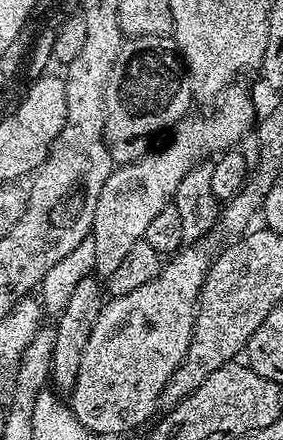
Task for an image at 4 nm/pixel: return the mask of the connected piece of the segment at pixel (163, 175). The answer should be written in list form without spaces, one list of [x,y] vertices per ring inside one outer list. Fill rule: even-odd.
[[[236,88],[224,90],[215,102],[217,105],[212,117],[184,117],[176,122],[170,133],[172,138],[161,149],[146,154],[141,161],[132,161],[129,165],[117,164],[113,168],[112,174],[106,179],[106,187],[102,187],[102,195],[98,195],[98,207],[94,210],[90,234],[95,246],[94,273],[97,278],[106,279],[114,275],[114,270],[122,263],[122,259],[126,259],[130,247],[134,247],[136,241],[144,240],[146,226],[158,216],[162,207],[175,198],[178,183],[182,183],[185,174],[193,166],[226,149],[239,146],[249,136],[258,112],[252,106],[251,95],[244,89]]]

